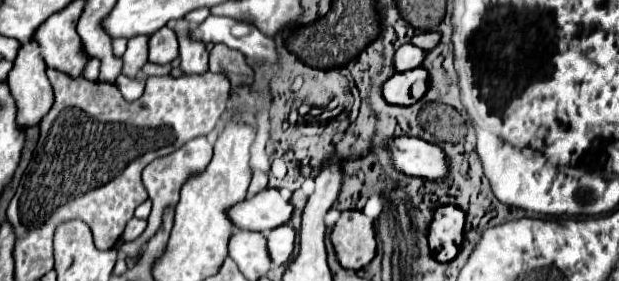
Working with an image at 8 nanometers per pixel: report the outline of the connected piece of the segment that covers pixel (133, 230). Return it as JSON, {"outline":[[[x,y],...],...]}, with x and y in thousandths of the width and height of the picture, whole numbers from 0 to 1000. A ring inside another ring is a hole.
{"outline":[[[212,779],[208,794],[205,794],[205,815],[202,815],[202,829],[199,829],[199,851],[205,858],[212,858],[212,851],[218,851],[218,843],[225,843],[231,822],[234,822],[234,808],[237,808],[237,786],[231,786],[231,779]]]}

